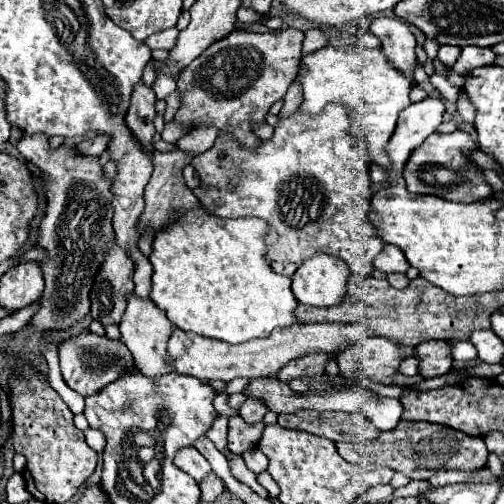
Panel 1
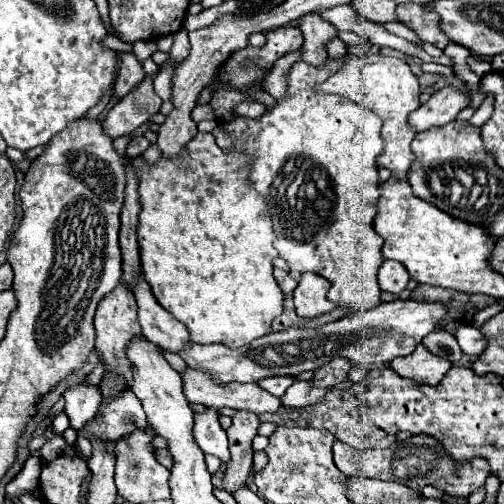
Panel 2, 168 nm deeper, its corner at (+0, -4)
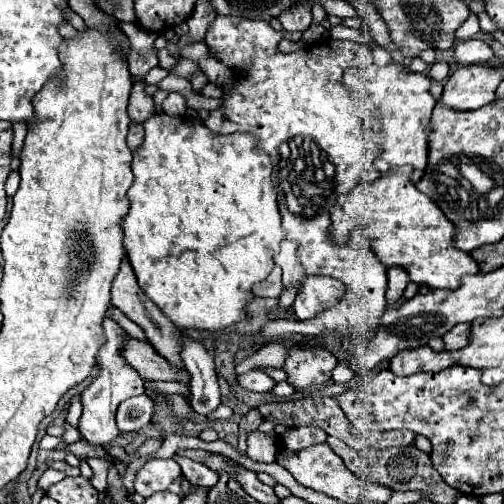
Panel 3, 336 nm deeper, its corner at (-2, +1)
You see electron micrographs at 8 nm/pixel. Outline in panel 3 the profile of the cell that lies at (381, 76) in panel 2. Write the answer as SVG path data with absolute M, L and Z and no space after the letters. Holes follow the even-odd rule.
M391 62L385 68L351 68L343 76L343 82L353 98L355 114L363 122L363 140L379 146L379 154L371 166L375 161L375 168L381 174L387 174L395 166L411 164L415 168L413 184L417 184L427 168L431 112L435 106L435 98L429 94L431 78L425 74L405 72L401 70L401 64Z

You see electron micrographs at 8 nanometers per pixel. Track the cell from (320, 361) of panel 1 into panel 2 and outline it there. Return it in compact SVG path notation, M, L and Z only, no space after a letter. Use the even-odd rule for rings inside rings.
M269 377L269 379L263 379L263 381L259 383L259 387L263 387L265 391L269 391L271 395L283 397L285 391L287 391L295 381L297 381L295 377Z

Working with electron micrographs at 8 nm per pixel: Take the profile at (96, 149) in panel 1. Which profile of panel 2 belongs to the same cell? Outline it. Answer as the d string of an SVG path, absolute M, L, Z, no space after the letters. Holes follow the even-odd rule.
M145 77L145 81L131 91L125 99L121 99L105 117L103 133L111 139L133 133L139 125L149 121L159 113L161 99L153 91L153 79Z

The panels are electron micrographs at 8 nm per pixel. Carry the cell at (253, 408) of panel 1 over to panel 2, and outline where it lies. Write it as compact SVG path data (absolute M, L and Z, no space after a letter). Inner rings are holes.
M237 411L233 415L233 425L227 429L231 463L227 467L223 487L233 493L241 483L247 481L247 475L253 467L253 449L251 441L257 435L257 427L261 425L259 417L251 411Z

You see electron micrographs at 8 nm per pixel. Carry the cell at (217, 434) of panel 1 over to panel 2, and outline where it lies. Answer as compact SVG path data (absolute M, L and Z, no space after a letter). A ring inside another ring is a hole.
M187 369L183 373L183 381L187 401L199 401L217 413L223 407L233 407L261 415L275 413L281 407L281 399L269 395L257 383L219 383L217 379L211 379L195 369Z

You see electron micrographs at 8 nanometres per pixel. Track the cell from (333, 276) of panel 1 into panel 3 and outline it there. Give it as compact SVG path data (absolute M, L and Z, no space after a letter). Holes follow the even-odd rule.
M309 276L303 282L301 292L293 302L295 316L299 320L309 320L337 304L345 296L345 286L329 276Z

